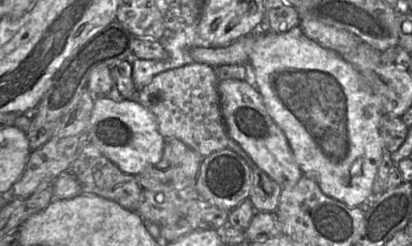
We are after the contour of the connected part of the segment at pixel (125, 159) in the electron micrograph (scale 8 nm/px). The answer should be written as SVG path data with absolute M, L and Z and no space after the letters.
M102 97L94 101L89 124L89 142L124 173L136 176L158 163L163 155L164 141L155 116L136 99L114 101Z

